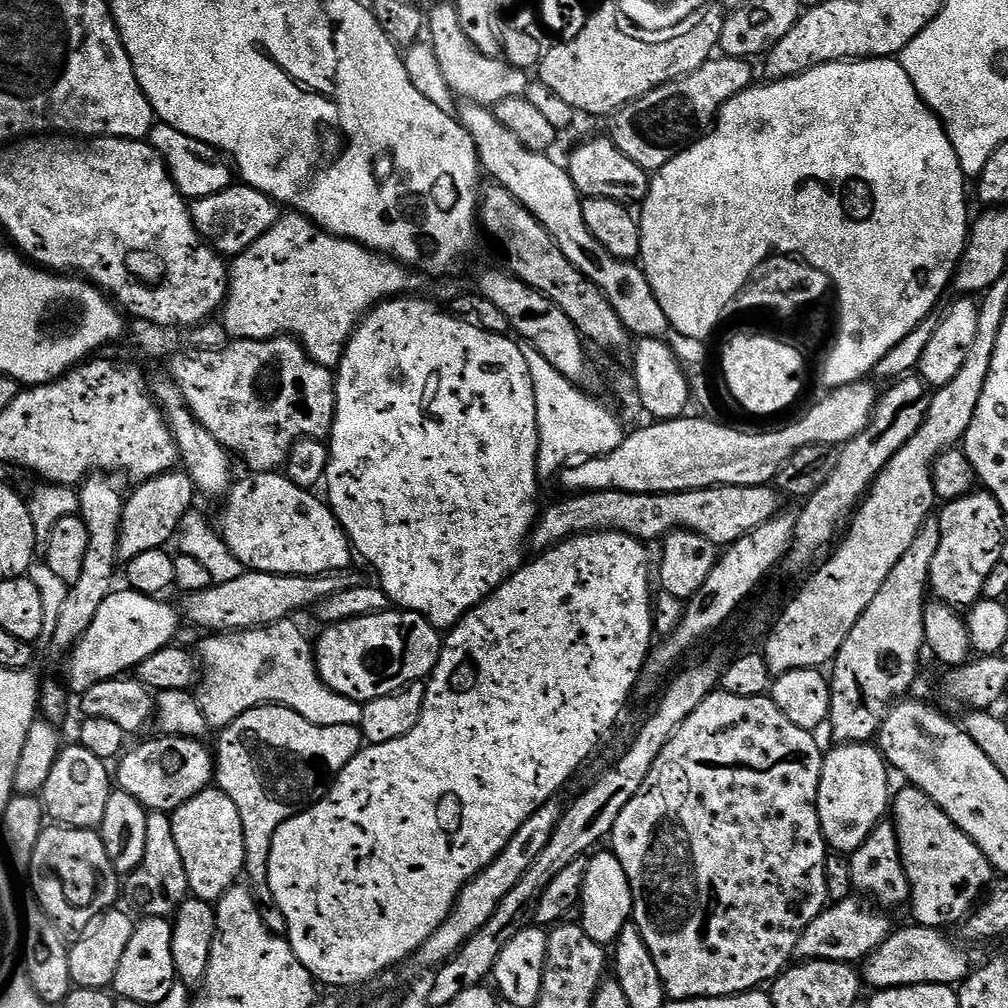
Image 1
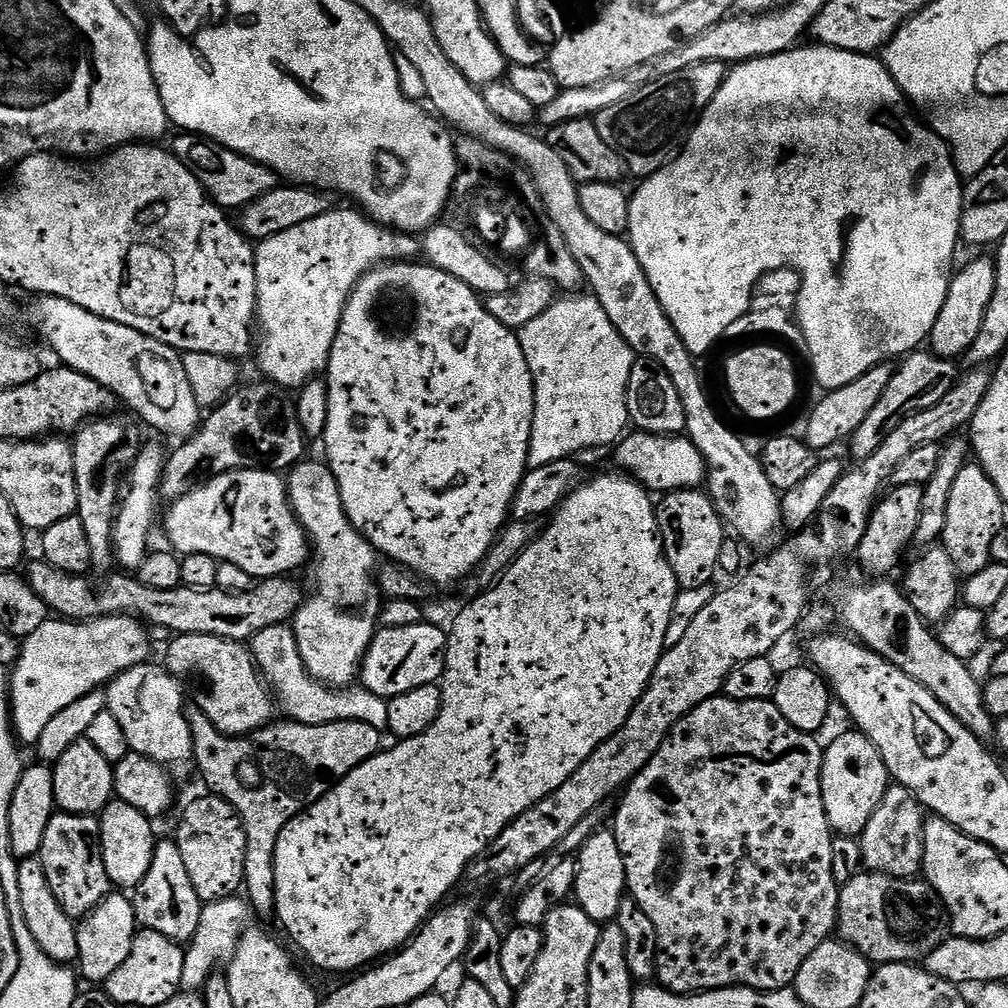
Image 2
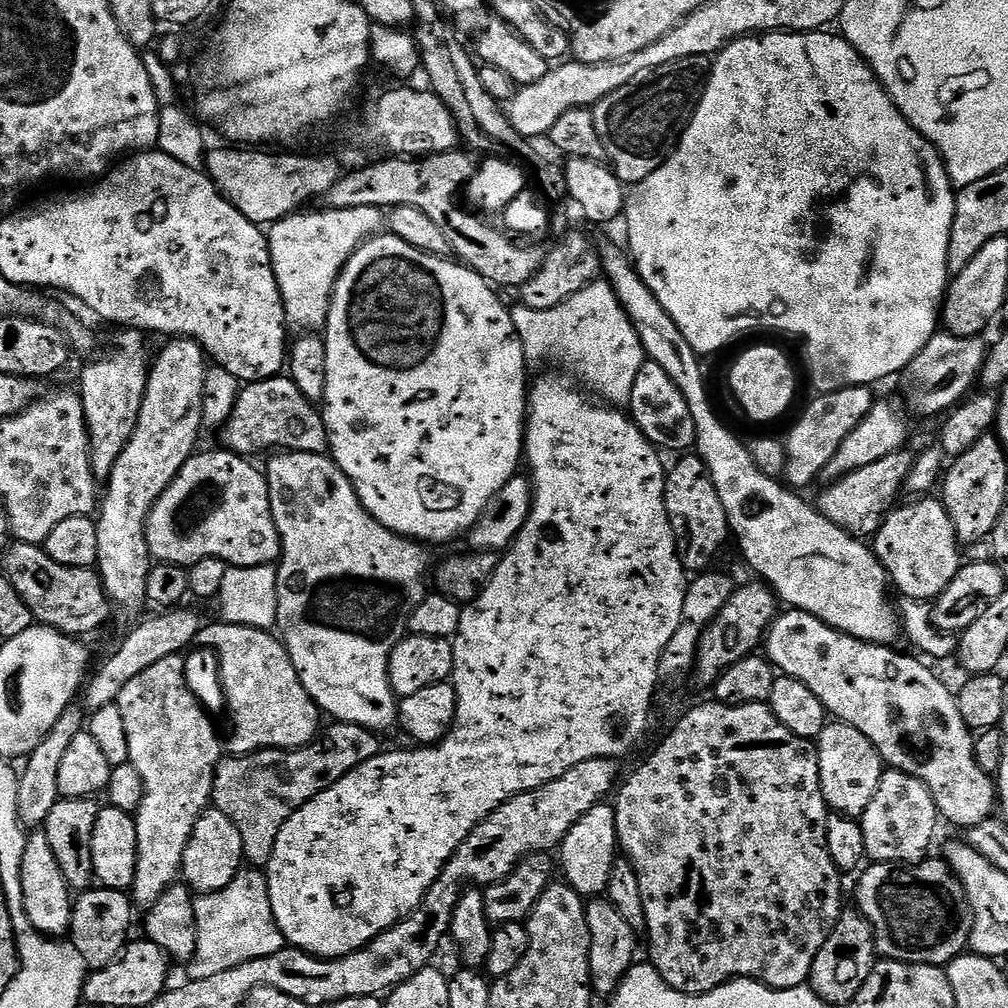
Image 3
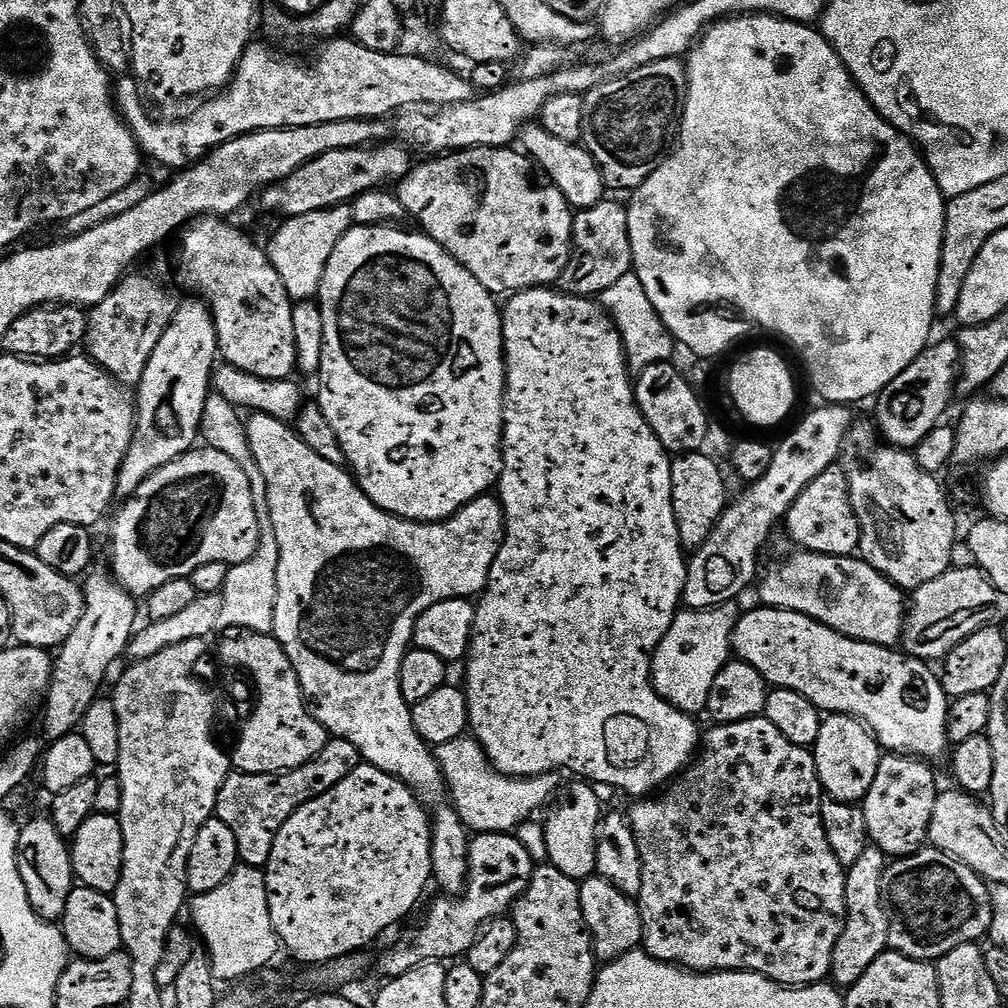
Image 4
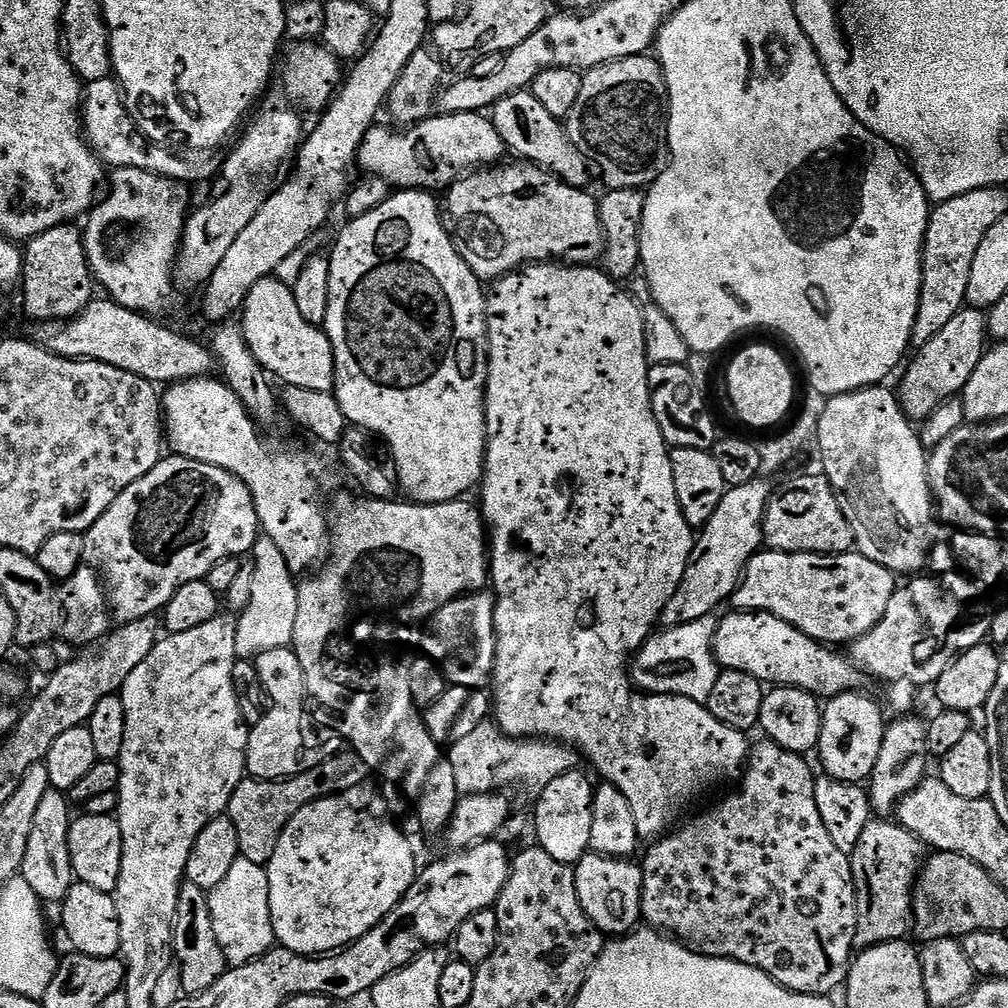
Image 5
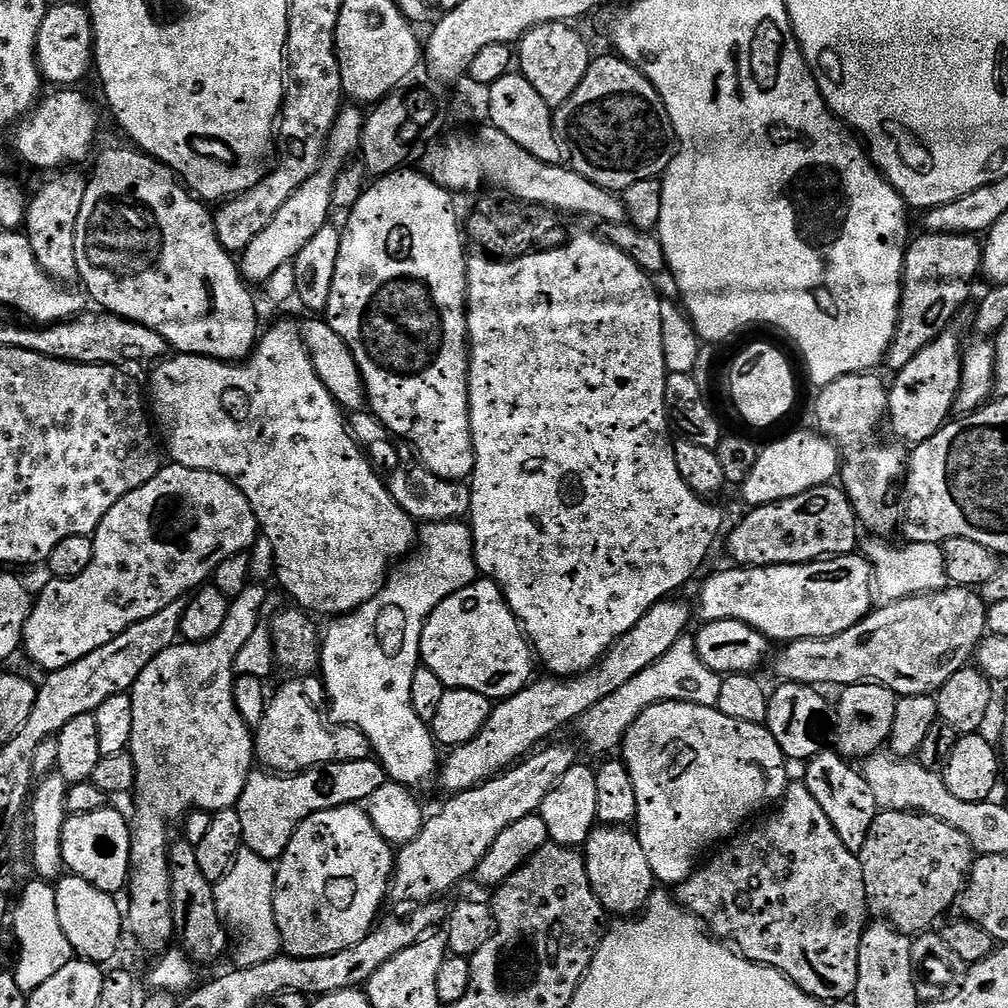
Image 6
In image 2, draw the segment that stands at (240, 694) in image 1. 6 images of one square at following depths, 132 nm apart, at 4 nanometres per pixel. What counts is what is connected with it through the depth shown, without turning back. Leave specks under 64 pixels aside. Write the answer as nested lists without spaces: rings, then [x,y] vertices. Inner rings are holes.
[[[288,624],[270,626],[266,630],[262,630],[252,637],[250,647],[252,657],[256,660],[256,666],[260,669],[260,674],[264,677],[269,689],[274,693],[279,707],[281,704],[288,711],[285,713],[296,723],[306,726],[322,726],[330,722],[357,720],[366,722],[366,726],[374,726],[381,730],[387,729],[388,700],[366,690],[363,686],[337,690],[313,678],[310,670],[306,670],[306,666],[302,662],[295,631]]]

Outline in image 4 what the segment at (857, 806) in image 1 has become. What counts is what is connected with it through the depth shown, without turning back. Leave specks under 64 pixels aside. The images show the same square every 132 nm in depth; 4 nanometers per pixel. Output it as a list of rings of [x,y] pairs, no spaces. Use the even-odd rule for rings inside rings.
[[[828,714],[821,719],[814,755],[821,789],[833,800],[856,804],[863,801],[864,795],[874,783],[882,749],[867,726],[853,716]]]

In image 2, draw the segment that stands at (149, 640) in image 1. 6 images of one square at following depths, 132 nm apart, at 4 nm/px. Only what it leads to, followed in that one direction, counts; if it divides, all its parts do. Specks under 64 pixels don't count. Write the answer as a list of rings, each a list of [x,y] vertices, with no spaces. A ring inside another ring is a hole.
[[[123,614],[121,616],[100,616],[96,620],[65,620],[49,618],[45,624],[38,626],[34,634],[23,637],[20,657],[10,668],[10,707],[12,709],[12,726],[14,735],[21,745],[35,746],[42,730],[60,710],[66,709],[72,702],[78,701],[96,689],[116,679],[120,673],[130,670],[135,664],[143,664],[148,656],[149,629],[137,617]]]

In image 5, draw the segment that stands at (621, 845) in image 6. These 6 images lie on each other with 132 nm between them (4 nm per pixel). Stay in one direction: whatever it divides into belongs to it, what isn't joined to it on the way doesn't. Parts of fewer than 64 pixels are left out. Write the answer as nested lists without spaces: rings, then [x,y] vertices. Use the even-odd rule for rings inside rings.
[[[589,854],[575,864],[574,886],[578,886],[578,902],[586,910],[586,918],[598,926],[605,937],[627,936],[641,923],[642,890],[644,889],[644,870],[631,859],[615,860],[609,856]]]

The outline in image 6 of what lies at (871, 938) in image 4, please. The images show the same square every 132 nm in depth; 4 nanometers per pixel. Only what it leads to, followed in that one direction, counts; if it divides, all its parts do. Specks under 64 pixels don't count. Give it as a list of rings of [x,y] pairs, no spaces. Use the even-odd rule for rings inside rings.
[[[881,811],[870,826],[864,848],[858,853],[864,871],[864,885],[868,906],[877,917],[891,922],[905,934],[920,934],[928,928],[948,907],[955,905],[964,890],[969,872],[972,871],[974,853],[972,843],[936,816],[924,816],[920,812]]]

